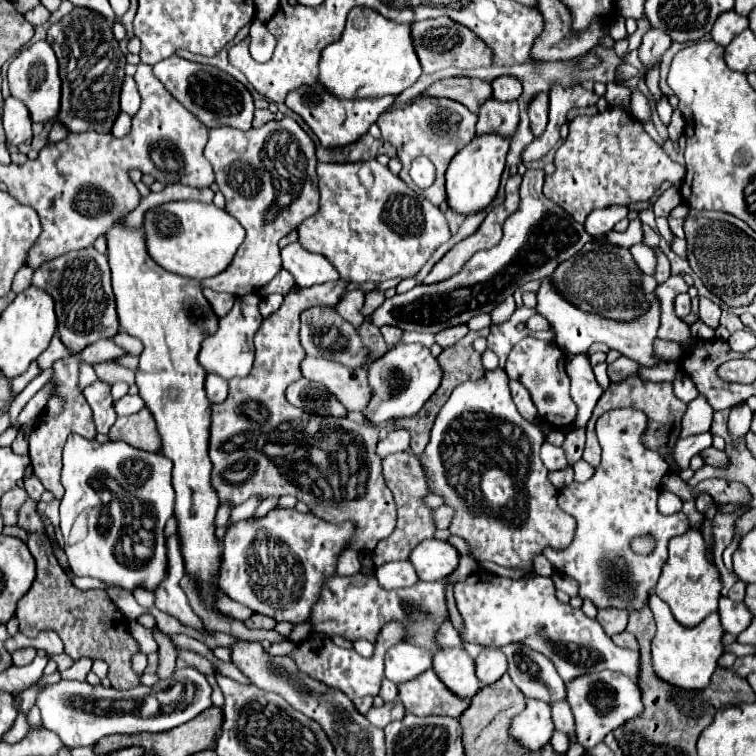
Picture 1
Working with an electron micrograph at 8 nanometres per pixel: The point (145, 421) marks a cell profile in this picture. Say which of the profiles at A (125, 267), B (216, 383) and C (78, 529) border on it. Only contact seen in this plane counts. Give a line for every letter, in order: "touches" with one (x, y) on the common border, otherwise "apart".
A: touches (155, 426)
B: apart
C: touches (134, 445)

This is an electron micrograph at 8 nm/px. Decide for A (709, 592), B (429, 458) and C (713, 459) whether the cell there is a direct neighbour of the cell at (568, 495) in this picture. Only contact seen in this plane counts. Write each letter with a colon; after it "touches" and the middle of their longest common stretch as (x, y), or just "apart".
A: touches (668, 556)
B: touches (574, 530)
C: touches (704, 449)

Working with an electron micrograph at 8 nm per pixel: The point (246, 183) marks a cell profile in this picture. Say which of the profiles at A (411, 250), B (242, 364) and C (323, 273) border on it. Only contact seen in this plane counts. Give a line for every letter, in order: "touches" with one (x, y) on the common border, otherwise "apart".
A: touches (319, 197)
B: touches (247, 293)
C: touches (280, 259)

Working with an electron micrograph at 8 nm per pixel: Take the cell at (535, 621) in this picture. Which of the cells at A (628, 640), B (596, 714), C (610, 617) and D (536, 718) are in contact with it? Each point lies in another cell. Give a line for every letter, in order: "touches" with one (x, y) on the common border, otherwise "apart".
A: touches (622, 646)
B: touches (600, 671)
C: touches (602, 627)
D: apart

